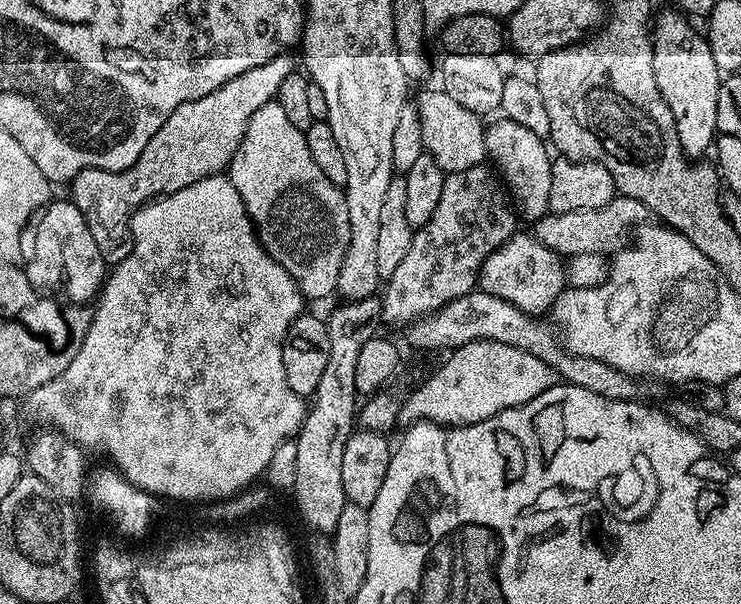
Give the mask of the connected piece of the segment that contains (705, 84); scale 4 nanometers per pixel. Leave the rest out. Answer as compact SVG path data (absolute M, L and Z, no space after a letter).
M679 10L671 11L664 12L661 16L659 13L650 32L654 78L666 106L670 106L670 114L674 114L684 155L700 158L707 148L709 151L713 147L718 135L718 90L722 74L714 62L714 54L710 54L707 39L692 29L693 21Z

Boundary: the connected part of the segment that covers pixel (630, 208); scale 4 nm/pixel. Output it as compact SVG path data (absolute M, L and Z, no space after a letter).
M617 195L606 206L590 210L572 210L570 212L552 212L541 220L535 221L534 235L561 258L578 254L615 254L625 247L624 240L637 226L649 219L650 213L642 202L629 196Z

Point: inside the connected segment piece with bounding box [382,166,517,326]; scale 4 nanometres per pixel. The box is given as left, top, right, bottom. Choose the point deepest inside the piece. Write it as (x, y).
(473, 217)

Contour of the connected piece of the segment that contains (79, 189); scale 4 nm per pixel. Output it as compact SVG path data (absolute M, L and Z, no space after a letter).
M281 54L246 74L236 76L218 90L197 100L182 102L162 122L158 134L146 142L146 150L129 168L107 172L101 168L83 168L70 181L70 199L86 218L94 242L109 265L128 257L130 221L137 208L170 192L177 192L207 176L219 176L231 164L244 137L248 119L258 106L276 100L276 92L286 76L297 71L291 55Z

